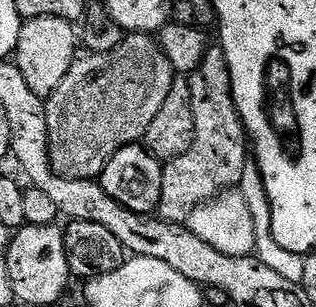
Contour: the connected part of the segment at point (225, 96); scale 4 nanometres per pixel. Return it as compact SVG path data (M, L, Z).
M208 47L201 66L190 73L189 79L195 123L193 146L189 146L185 154L163 164L161 202L157 209L159 219L174 224L184 223L193 210L215 199L220 192L239 185L242 171L249 161L249 137L235 105L229 62L222 48Z

